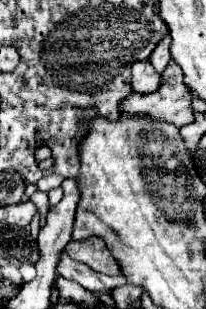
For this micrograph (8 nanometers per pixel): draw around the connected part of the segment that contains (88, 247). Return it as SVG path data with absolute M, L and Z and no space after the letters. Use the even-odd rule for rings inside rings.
M89 238L89 240L83 240L83 242L71 240L65 246L65 250L73 260L87 264L89 268L93 268L101 274L107 274L107 276L121 274L117 260L111 256L111 252L107 250L107 246L101 238Z

